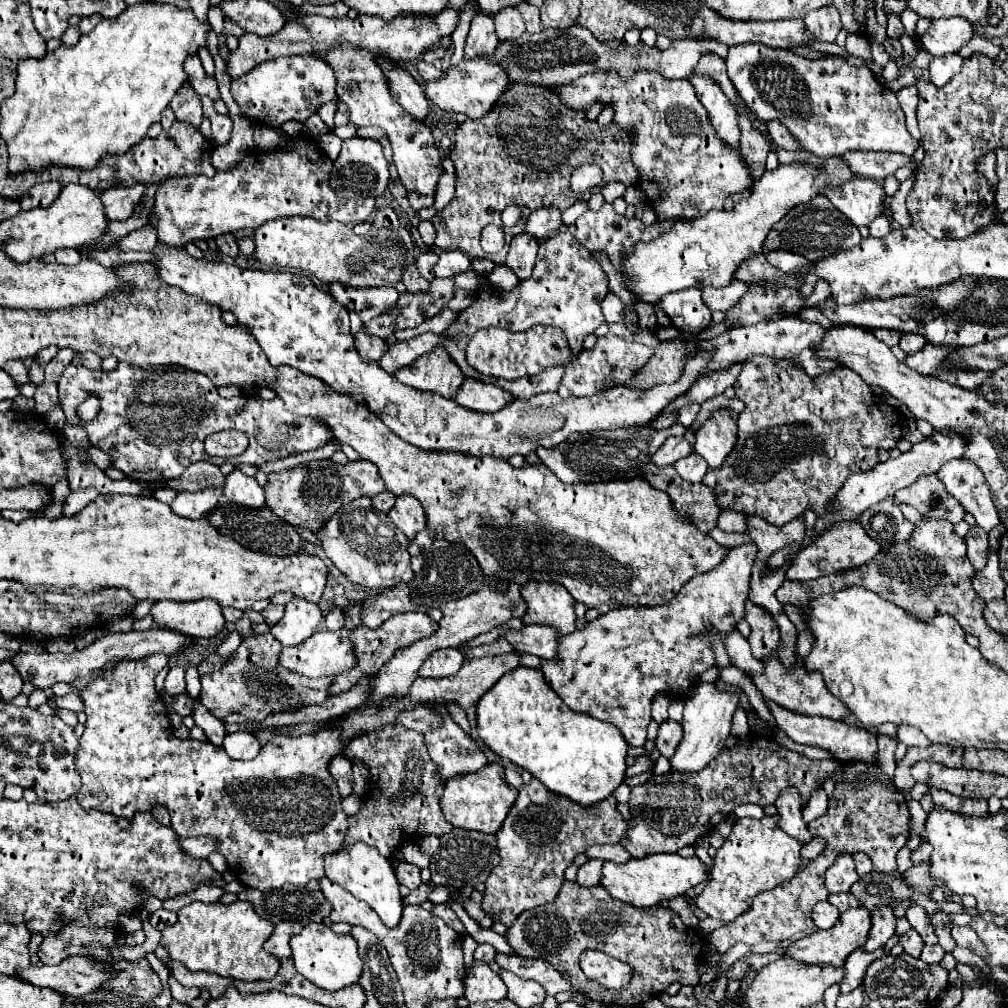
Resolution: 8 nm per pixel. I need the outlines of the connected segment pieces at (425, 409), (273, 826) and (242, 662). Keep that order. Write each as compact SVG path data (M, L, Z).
M153 248L153 266L159 274L159 280L167 286L177 286L189 296L199 296L211 304L217 304L221 310L229 310L237 316L239 324L249 326L255 332L255 338L261 346L261 350L267 354L271 366L293 366L299 368L305 374L317 376L327 386L331 386L339 394L353 394L367 402L367 406L403 440L409 444L415 444L423 450L453 450L463 452L469 456L497 456L507 460L513 454L529 454L535 452L535 448L545 446L551 448L563 438L575 434L575 432L593 432L593 430L611 430L611 428L629 428L639 426L643 422L651 422L671 398L677 398L683 394L683 390L689 390L689 386L699 378L699 370L703 368L703 362L707 362L707 354L699 352L693 358L687 360L687 366L683 370L683 378L677 384L671 386L657 386L655 390L647 390L647 394L635 394L635 390L627 390L623 386L615 386L611 390L599 392L591 398L567 398L561 400L553 396L549 402L537 402L531 406L529 400L515 400L511 406L505 406L503 410L495 414L471 414L471 410L463 410L455 400L439 398L439 394L427 394L419 390L411 390L409 386L401 386L393 380L391 374L387 374L377 362L367 364L357 356L357 350L353 346L353 340L349 336L349 312L345 306L341 306L331 294L319 290L307 276L303 274L291 274L291 272L259 272L259 270L243 270L233 264L225 262L207 262L193 258L185 248Z
M163 654L141 658L139 662L119 662L115 670L103 672L103 676L91 680L79 692L87 722L75 758L77 772L83 780L77 802L83 808L95 808L127 820L131 820L135 812L151 812L155 806L165 806L173 830L181 838L213 836L235 880L247 888L267 892L287 882L299 886L313 878L323 878L323 856L337 852L347 832L347 814L341 808L337 784L329 774L329 762L345 752L341 722L327 722L327 726L311 734L275 734L253 760L231 760L223 748L215 748L211 742L173 736L167 704L155 690L155 676L167 662L169 658L163 658Z
M253 634L241 642L235 658L217 672L201 676L201 704L219 720L225 720L227 714L247 714L249 720L265 720L269 714L279 710L289 710L307 704L323 704L327 700L329 678L309 680L299 674L291 674L279 666L281 644L273 634Z

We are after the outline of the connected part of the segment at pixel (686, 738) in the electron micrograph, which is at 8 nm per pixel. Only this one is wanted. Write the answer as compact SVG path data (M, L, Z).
M701 682L695 688L695 696L689 698L685 704L683 722L681 722L683 724L683 738L681 738L675 754L669 758L671 770L701 772L703 768L707 768L707 764L711 760L715 760L725 746L735 710L737 710L735 694L719 694L719 690L715 690L715 684Z

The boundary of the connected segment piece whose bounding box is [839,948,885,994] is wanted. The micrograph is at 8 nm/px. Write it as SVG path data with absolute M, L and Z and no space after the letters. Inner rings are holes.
M861 948L853 950L853 952L849 954L849 958L845 960L845 966L843 966L845 976L843 976L841 984L839 984L839 986L841 986L841 994L849 994L851 990L855 990L855 988L861 984L867 966L869 966L873 960L883 958L883 956L885 956L885 950L883 950L883 948L877 948L877 950L873 950L873 952L867 952L867 950L861 950Z

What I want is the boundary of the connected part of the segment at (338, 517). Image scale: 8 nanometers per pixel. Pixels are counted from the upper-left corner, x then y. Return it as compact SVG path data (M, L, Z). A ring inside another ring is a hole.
M359 498L355 500L351 506L343 506L337 514L333 514L333 518L327 522L327 526L323 526L325 530L317 532L321 542L323 542L323 550L327 554L327 558L353 582L365 588L391 588L399 582L409 582L413 578L413 570L409 564L409 552L407 552L407 536L393 526L391 518L387 514L379 514L375 510L375 506L371 504L369 498Z

